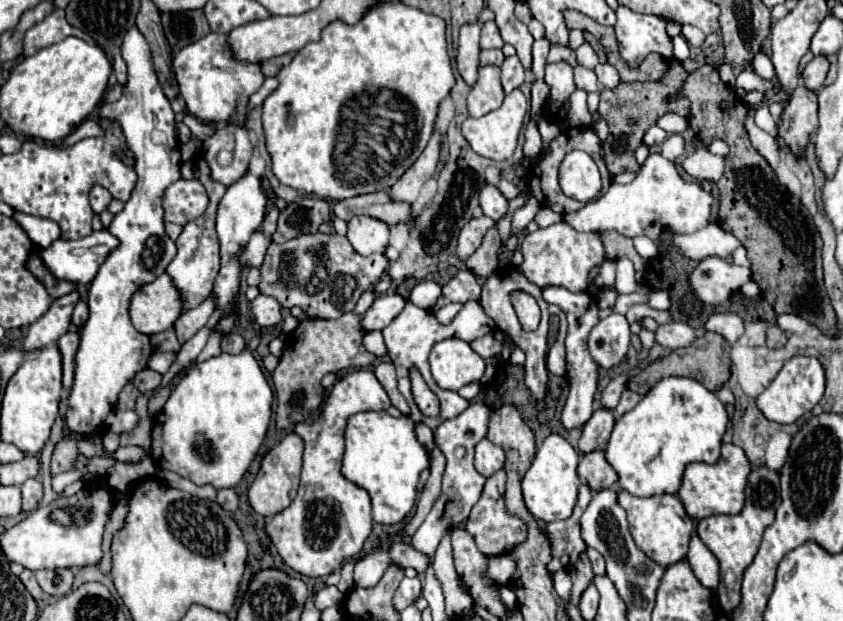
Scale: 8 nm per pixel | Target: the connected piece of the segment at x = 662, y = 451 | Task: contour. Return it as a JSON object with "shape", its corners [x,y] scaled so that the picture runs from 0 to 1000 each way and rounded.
{"shape":[[[786,607],[770,626],[770,633],[753,652],[753,659],[744,662],[730,678],[727,697],[718,720],[718,736],[722,749],[732,758],[734,781],[749,797],[770,800],[782,794],[803,794],[815,746],[851,746],[855,704],[862,691],[862,681],[865,671],[860,668],[860,652],[851,643],[846,630],[839,630],[829,614],[817,607]]]}

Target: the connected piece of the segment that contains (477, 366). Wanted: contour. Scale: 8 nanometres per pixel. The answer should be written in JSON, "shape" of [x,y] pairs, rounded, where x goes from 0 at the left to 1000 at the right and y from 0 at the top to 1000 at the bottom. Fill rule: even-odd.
{"shape":[[[528,546],[518,552],[511,562],[509,585],[516,617],[533,630],[544,630],[549,620],[568,614],[575,597],[575,578],[547,546]]]}

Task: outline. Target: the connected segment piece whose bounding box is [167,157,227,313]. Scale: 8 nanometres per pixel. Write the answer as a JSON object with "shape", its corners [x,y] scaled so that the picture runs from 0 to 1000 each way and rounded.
{"shape":[[[234,253],[229,275],[231,275],[231,285],[243,298],[250,330],[246,330],[246,337],[243,337],[243,343],[238,349],[234,349],[231,356],[227,356],[227,359],[222,359],[217,366],[217,375],[208,388],[210,391],[210,411],[208,411],[208,417],[198,430],[198,443],[203,446],[205,459],[215,472],[217,504],[229,498],[229,494],[234,494],[248,475],[248,469],[253,465],[253,456],[257,449],[262,414],[260,414],[260,391],[257,391],[257,372],[255,372],[255,340],[257,340],[257,327],[260,327],[262,314],[269,304],[267,298],[262,298],[262,295],[257,295],[257,291],[253,291],[248,285],[248,269],[246,269],[246,262],[241,256]]]}

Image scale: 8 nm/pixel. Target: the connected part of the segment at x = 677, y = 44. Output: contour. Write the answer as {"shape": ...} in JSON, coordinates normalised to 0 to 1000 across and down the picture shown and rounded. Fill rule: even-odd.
{"shape":[[[803,56],[801,63],[798,63],[798,76],[801,76],[801,92],[805,95],[805,98],[813,98],[815,92],[817,92],[817,69],[813,66],[813,60],[810,56]]]}

